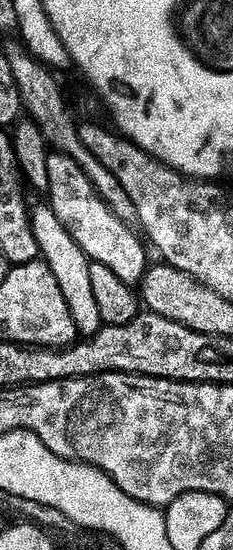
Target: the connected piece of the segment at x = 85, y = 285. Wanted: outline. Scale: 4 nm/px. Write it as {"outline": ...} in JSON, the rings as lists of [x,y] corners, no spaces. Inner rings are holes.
{"outline":[[[48,204],[32,207],[29,227],[35,232],[40,261],[46,262],[51,268],[51,273],[63,292],[63,300],[67,300],[67,308],[71,308],[71,320],[75,320],[78,335],[82,339],[95,336],[95,332],[101,330],[102,322],[94,289],[91,288],[89,257],[85,255],[83,248],[79,248],[79,244],[75,244],[71,232],[67,232],[67,228],[59,224],[59,216],[55,216]]]}

